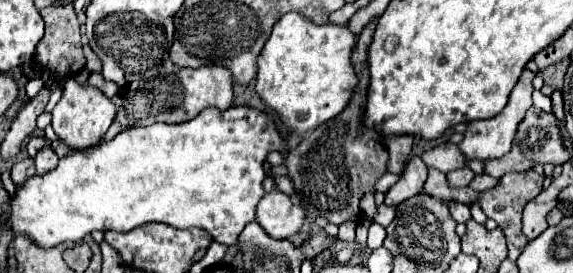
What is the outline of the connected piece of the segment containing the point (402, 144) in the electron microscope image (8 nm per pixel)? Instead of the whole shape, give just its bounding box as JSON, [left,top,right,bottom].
[385,136,413,174]

